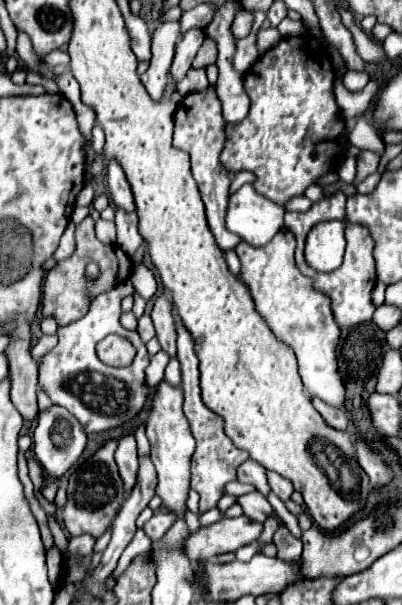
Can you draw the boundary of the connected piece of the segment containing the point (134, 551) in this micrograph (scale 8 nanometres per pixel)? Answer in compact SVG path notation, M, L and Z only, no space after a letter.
M137 529L135 537L133 537L133 543L129 543L129 547L121 555L121 559L119 559L119 563L117 563L115 571L113 571L113 577L117 579L137 555L143 555L143 553L149 553L149 551L151 551L151 539L145 535L143 529Z

